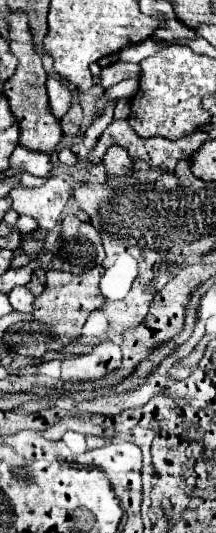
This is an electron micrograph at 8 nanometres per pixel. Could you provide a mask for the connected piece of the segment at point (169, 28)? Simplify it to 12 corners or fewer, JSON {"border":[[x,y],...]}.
{"border":[[165,18],[165,24],[153,32],[159,40],[197,38],[177,18]]}

